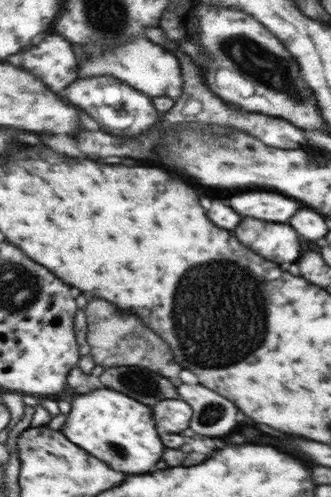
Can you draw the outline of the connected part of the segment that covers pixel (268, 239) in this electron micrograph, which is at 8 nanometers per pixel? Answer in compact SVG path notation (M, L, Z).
M243 219L235 229L235 237L243 241L249 249L265 257L273 263L295 261L299 257L299 237L297 233L285 223L267 223L257 219Z

